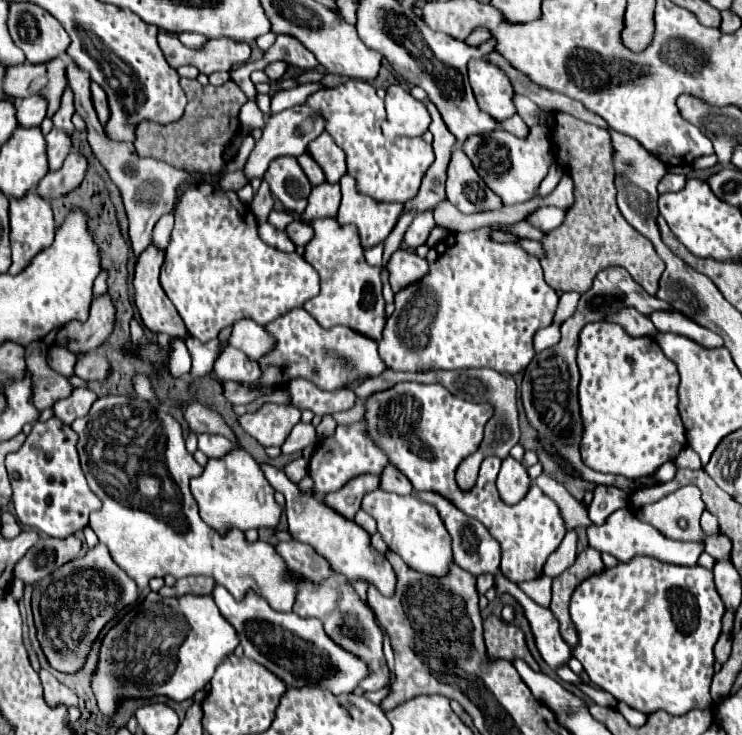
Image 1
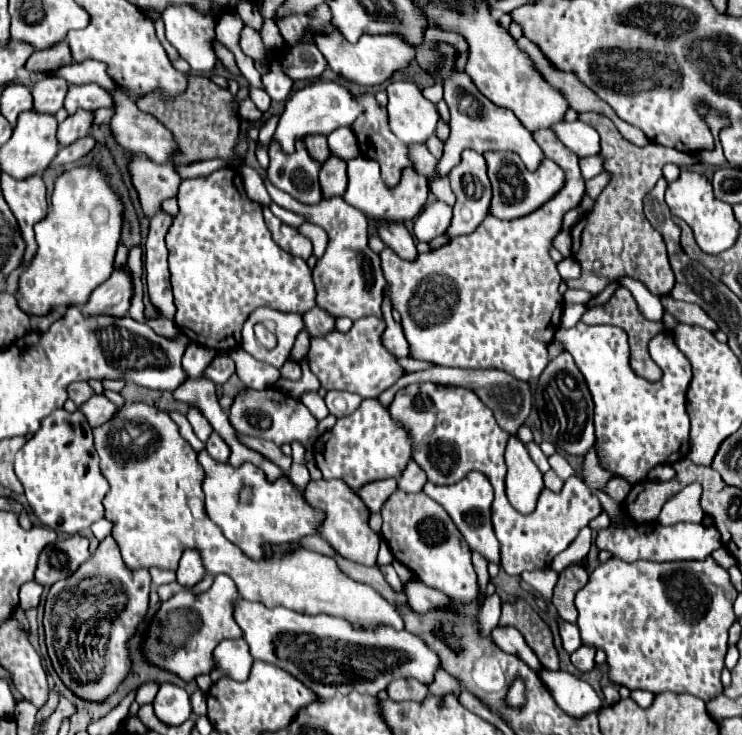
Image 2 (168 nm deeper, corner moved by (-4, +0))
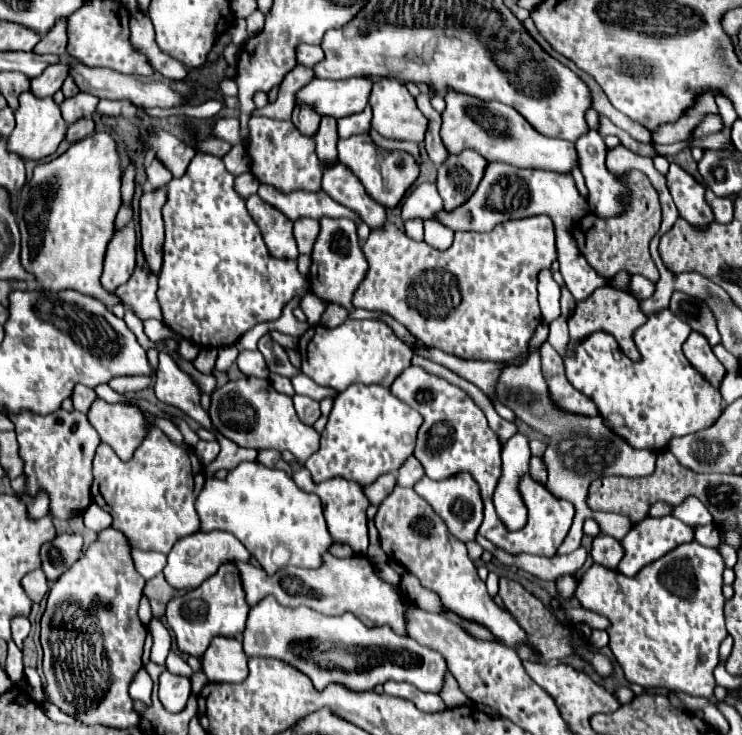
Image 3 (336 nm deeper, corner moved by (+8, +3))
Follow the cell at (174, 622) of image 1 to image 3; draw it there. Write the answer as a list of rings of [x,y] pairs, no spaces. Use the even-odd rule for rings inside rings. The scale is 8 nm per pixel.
[[[228,563],[228,565],[222,565],[216,575],[208,577],[200,587],[188,591],[182,597],[174,597],[166,609],[166,625],[174,631],[180,651],[200,657],[208,649],[214,637],[218,635],[238,637],[244,631],[248,611],[250,607],[246,603],[240,577],[236,575],[236,567]]]

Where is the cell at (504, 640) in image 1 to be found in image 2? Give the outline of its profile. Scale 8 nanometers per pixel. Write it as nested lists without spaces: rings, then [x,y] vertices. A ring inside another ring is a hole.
[[[518,600],[516,604],[504,604],[498,626],[516,626],[526,644],[540,658],[542,666],[546,666],[548,670],[558,670],[558,654],[552,644],[550,628],[524,600]]]

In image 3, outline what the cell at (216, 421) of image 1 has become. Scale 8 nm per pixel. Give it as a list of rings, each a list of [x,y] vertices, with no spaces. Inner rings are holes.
[[[258,451],[258,461],[270,469],[282,469],[288,475],[292,475],[292,467],[282,459],[282,455],[278,451]]]

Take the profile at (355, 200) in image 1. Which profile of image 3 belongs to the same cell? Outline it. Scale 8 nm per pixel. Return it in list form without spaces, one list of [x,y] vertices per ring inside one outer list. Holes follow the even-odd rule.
[[[368,133],[364,135],[352,135],[348,139],[338,141],[338,159],[352,169],[352,173],[362,181],[364,189],[384,207],[396,207],[404,193],[412,187],[412,183],[418,177],[418,163],[408,151],[390,151],[378,147]]]

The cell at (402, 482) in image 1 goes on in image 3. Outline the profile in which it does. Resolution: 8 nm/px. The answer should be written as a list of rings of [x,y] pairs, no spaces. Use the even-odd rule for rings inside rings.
[[[410,457],[400,469],[398,469],[398,485],[400,487],[414,487],[416,481],[424,477],[424,467],[420,465],[418,459]]]

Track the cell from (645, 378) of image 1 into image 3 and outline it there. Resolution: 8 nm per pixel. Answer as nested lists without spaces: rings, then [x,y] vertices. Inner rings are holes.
[[[670,309],[652,313],[648,315],[648,321],[642,327],[638,327],[634,333],[634,343],[642,359],[632,361],[620,351],[616,339],[610,333],[598,331],[588,339],[584,339],[582,343],[578,343],[574,355],[570,355],[570,351],[566,353],[564,365],[566,365],[568,381],[598,405],[604,421],[610,423],[610,427],[618,435],[622,435],[632,447],[664,451],[668,449],[668,441],[672,437],[682,437],[706,429],[718,419],[718,415],[724,409],[720,393],[692,367],[692,363],[688,363],[688,359],[682,353],[682,345],[688,339],[688,335],[690,335],[690,327],[684,321],[680,321],[676,315],[672,315]]]

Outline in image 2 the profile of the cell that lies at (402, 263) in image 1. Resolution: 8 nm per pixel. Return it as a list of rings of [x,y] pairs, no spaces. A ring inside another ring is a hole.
[[[380,224],[378,226],[378,232],[380,232],[382,242],[388,248],[396,250],[396,254],[400,254],[400,258],[404,258],[408,262],[412,262],[412,258],[416,258],[418,250],[416,250],[414,238],[406,230],[404,224]]]

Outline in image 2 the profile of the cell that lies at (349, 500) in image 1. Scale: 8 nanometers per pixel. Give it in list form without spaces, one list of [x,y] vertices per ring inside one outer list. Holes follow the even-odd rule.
[[[386,478],[386,480],[376,480],[368,482],[368,486],[360,488],[356,494],[360,500],[368,506],[370,512],[380,512],[384,500],[396,490],[396,478]]]

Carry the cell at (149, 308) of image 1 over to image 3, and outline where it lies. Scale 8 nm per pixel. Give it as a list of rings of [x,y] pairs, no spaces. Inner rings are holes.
[[[166,187],[146,191],[140,199],[142,251],[154,273],[160,273],[160,267],[162,267],[162,245],[164,245],[162,207],[164,203],[166,203]]]

